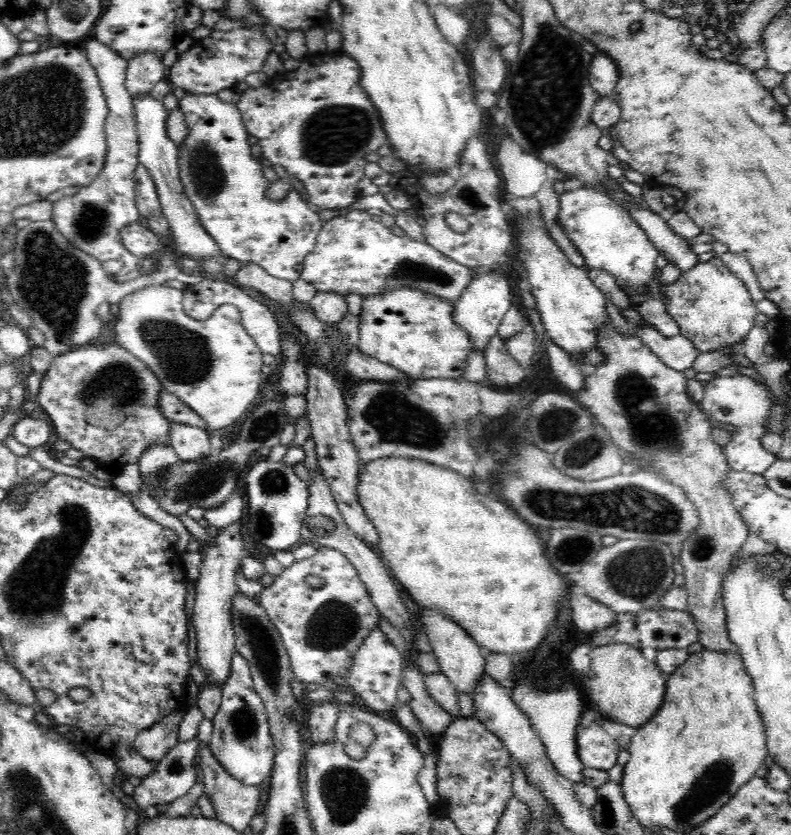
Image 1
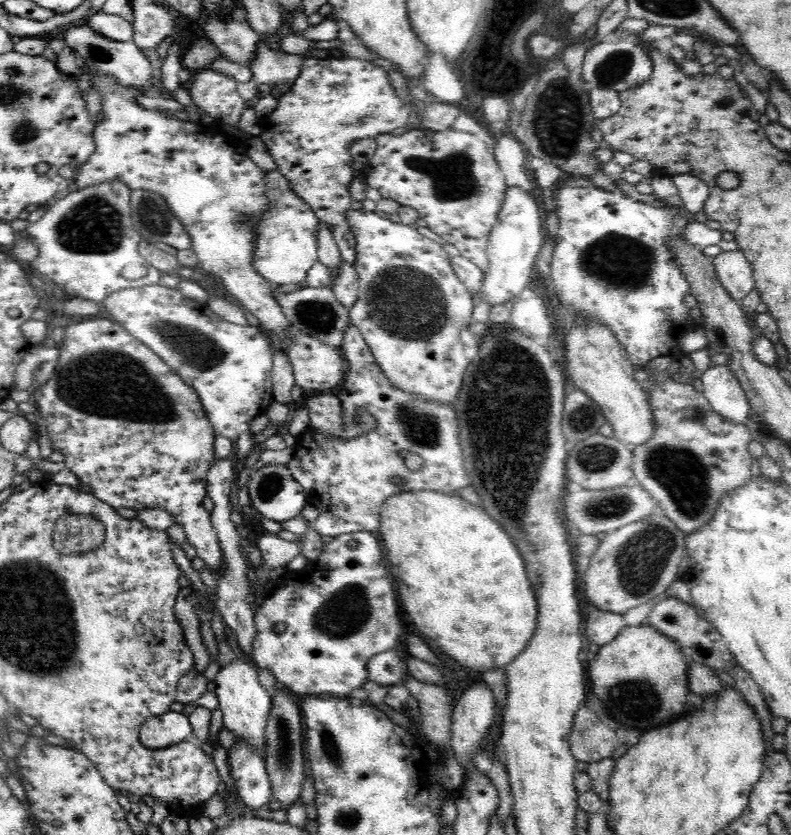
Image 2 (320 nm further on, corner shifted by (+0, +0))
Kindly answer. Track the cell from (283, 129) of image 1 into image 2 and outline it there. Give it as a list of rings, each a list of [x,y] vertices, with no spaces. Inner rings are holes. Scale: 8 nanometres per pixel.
[[[306,56],[300,77],[292,84],[290,91],[286,94],[282,94],[282,97],[278,100],[278,108],[276,108],[273,114],[266,118],[263,123],[263,133],[261,134],[261,139],[267,146],[270,155],[274,157],[277,169],[289,180],[292,191],[294,191],[294,193],[296,193],[296,195],[298,195],[302,201],[306,202],[306,205],[310,205],[312,207],[312,210],[316,213],[316,216],[320,221],[324,221],[328,223],[328,226],[332,227],[332,236],[334,237],[334,240],[340,249],[341,257],[344,261],[353,265],[356,254],[355,236],[350,230],[350,225],[348,224],[348,221],[345,217],[345,212],[348,209],[351,209],[352,197],[349,186],[352,180],[355,178],[354,173],[352,173],[353,159],[348,146],[350,146],[350,143],[354,142],[355,140],[367,138],[374,139],[376,136],[388,134],[397,128],[407,126],[408,120],[410,118],[410,105],[404,102],[404,100],[402,100],[402,98],[396,94],[396,90],[394,90],[392,82],[390,82],[390,76],[388,75],[387,70],[382,68],[382,66],[374,66],[374,64],[371,64],[370,62],[356,58],[336,58],[333,56],[328,56],[326,58],[313,58],[311,56]]]

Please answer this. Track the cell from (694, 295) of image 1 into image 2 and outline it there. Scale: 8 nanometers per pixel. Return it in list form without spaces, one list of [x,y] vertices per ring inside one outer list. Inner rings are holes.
[[[740,248],[723,251],[712,261],[720,282],[734,300],[740,302],[755,287],[752,265]]]

